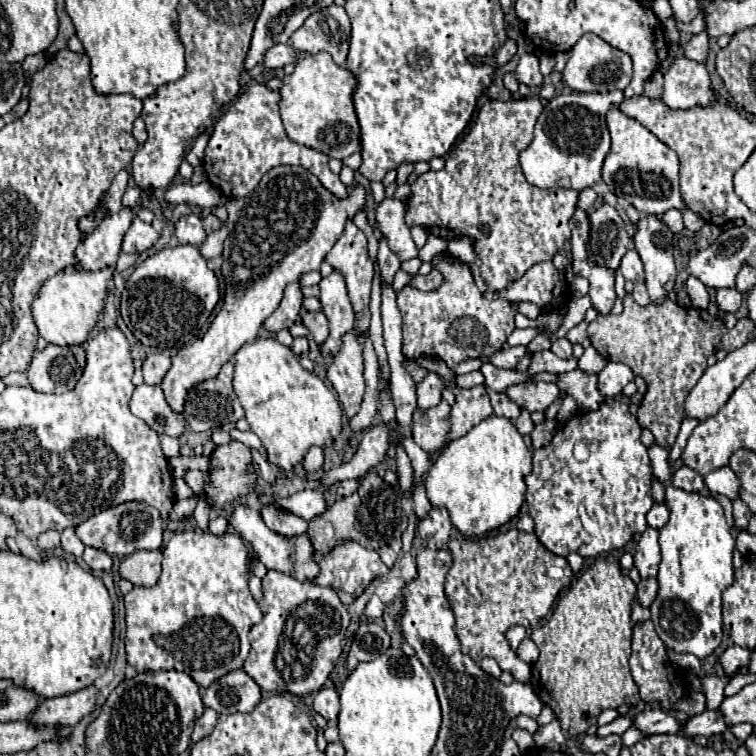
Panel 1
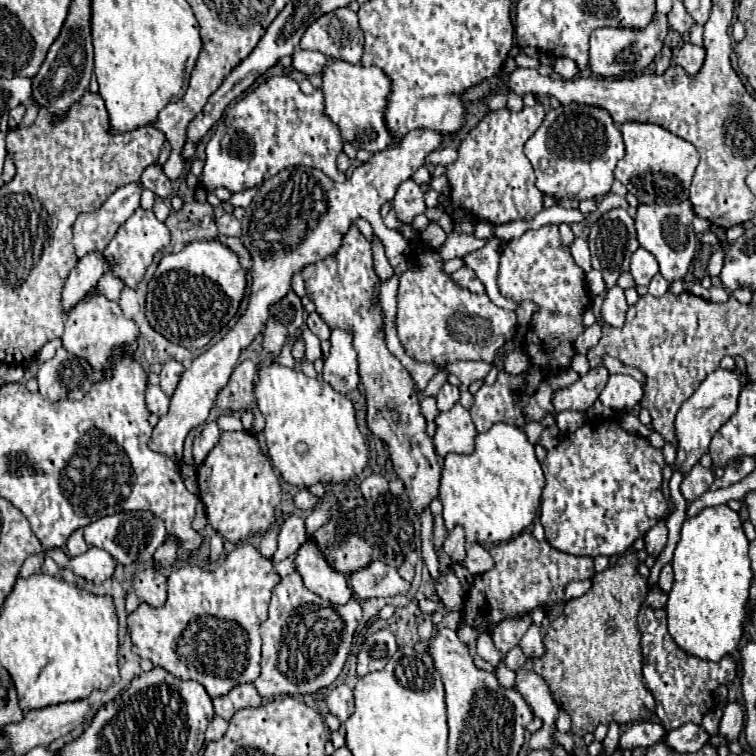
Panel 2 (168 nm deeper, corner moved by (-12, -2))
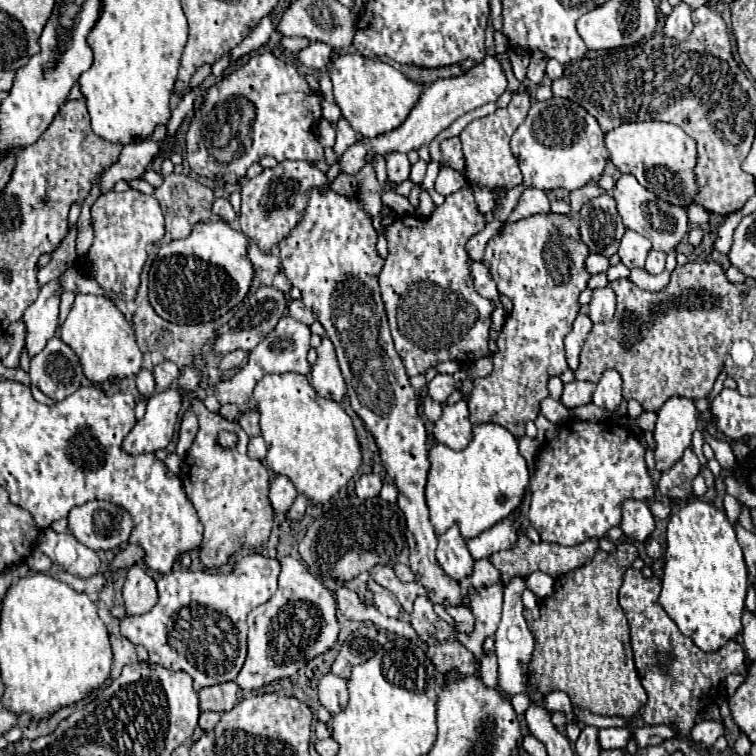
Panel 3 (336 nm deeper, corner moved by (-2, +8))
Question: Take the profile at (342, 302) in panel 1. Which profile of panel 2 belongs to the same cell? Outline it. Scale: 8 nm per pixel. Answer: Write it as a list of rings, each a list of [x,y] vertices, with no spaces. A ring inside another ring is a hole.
[[[334,328],[330,336],[330,356],[324,362],[324,382],[336,392],[348,394],[360,382],[358,376],[358,354],[352,346],[352,332],[346,328]]]

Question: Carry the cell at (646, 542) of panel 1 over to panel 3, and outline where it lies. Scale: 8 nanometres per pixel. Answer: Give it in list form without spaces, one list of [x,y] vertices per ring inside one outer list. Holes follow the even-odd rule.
[[[624,500],[622,502],[622,522],[620,528],[624,536],[632,542],[644,542],[654,530],[654,516],[646,502],[642,500]]]

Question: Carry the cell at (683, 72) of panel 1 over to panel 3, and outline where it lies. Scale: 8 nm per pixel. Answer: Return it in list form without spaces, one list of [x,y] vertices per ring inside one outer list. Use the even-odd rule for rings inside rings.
[[[680,2],[678,6],[674,6],[670,16],[666,18],[664,34],[670,38],[676,38],[676,40],[686,40],[686,36],[690,36],[690,32],[692,32],[690,14],[692,14],[692,10],[688,8],[686,2]]]

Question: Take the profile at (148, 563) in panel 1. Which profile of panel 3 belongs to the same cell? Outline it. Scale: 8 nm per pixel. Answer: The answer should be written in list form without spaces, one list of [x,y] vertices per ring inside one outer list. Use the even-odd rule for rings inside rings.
[[[134,564],[128,568],[128,576],[126,576],[126,584],[122,592],[124,592],[126,616],[146,614],[150,612],[150,608],[154,608],[158,600],[154,580],[140,564]]]

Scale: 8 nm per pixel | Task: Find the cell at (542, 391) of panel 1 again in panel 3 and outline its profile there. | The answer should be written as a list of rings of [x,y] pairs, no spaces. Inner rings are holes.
[[[574,380],[574,382],[568,382],[564,384],[564,392],[562,392],[562,404],[566,408],[576,408],[576,406],[582,406],[582,404],[588,404],[592,400],[592,394],[596,390],[596,384],[594,382],[580,382],[580,380]]]

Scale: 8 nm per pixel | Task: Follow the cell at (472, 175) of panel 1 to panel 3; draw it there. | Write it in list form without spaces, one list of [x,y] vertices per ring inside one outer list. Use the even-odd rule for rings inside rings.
[[[512,94],[512,100],[506,108],[498,108],[494,114],[470,122],[460,132],[462,150],[466,156],[466,176],[470,182],[488,186],[488,188],[504,186],[508,190],[522,182],[522,172],[518,168],[518,160],[510,152],[510,138],[512,138],[514,130],[522,124],[522,120],[526,118],[528,110],[530,110],[530,98],[526,94]]]

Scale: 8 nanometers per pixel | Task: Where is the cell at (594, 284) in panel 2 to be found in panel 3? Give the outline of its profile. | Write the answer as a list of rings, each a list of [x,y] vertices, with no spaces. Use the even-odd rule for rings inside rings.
[[[592,252],[592,254],[586,258],[586,268],[588,268],[590,274],[600,274],[600,272],[606,272],[606,270],[610,268],[610,264],[608,264],[608,258],[606,258],[606,256]]]

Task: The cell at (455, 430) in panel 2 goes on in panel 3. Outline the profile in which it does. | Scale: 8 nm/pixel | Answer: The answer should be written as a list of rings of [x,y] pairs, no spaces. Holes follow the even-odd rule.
[[[460,400],[452,406],[444,406],[440,420],[434,424],[432,434],[436,442],[450,446],[452,450],[462,450],[472,440],[472,422],[466,400]]]

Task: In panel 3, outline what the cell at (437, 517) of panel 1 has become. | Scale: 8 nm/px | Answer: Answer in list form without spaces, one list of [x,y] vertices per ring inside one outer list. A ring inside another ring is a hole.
[[[458,526],[448,528],[442,536],[438,536],[436,560],[444,574],[452,580],[466,580],[472,574],[474,558],[466,548],[466,540],[462,538]]]

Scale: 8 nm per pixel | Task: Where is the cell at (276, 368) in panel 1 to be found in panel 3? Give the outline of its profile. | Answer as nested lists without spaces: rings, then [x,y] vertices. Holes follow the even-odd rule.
[[[266,374],[254,388],[254,402],[268,446],[266,466],[288,476],[314,506],[326,504],[358,472],[362,454],[350,416],[340,404],[320,398],[304,374]]]

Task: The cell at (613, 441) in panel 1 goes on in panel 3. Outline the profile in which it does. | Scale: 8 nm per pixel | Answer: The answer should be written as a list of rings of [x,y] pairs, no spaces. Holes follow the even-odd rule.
[[[572,420],[560,428],[558,438],[544,444],[536,458],[536,470],[530,478],[530,524],[538,530],[544,542],[556,542],[564,546],[580,544],[588,538],[602,538],[612,526],[618,526],[620,506],[626,498],[650,500],[654,496],[654,484],[648,476],[644,462],[644,448],[640,440],[618,424],[608,422],[582,422]]]

